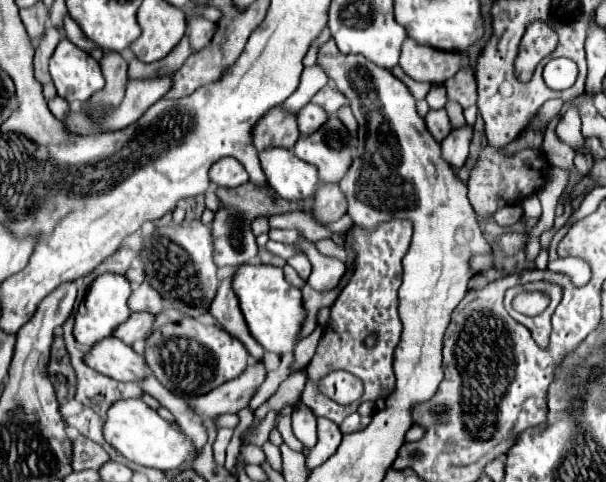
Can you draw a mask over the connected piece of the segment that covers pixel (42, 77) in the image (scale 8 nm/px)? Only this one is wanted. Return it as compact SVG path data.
M46 26L44 34L40 36L40 40L36 42L36 54L34 54L34 70L36 70L36 78L38 82L46 84L50 82L50 74L48 74L48 60L54 52L54 48L58 46L58 42L62 40L62 32L54 26Z

